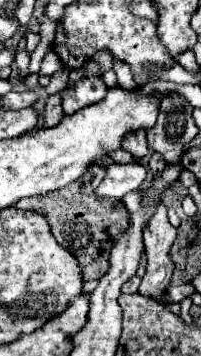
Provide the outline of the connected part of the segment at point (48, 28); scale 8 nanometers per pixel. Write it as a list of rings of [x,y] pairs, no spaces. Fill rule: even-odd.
[[[42,17],[42,19],[40,19],[40,37],[42,37],[42,39],[40,39],[38,47],[36,47],[34,53],[32,53],[30,67],[28,67],[28,73],[30,73],[30,75],[40,71],[40,63],[42,63],[44,55],[46,55],[48,51],[52,51],[50,47],[54,45],[54,33],[56,33],[56,21],[52,21],[52,19],[48,19],[48,17]]]

